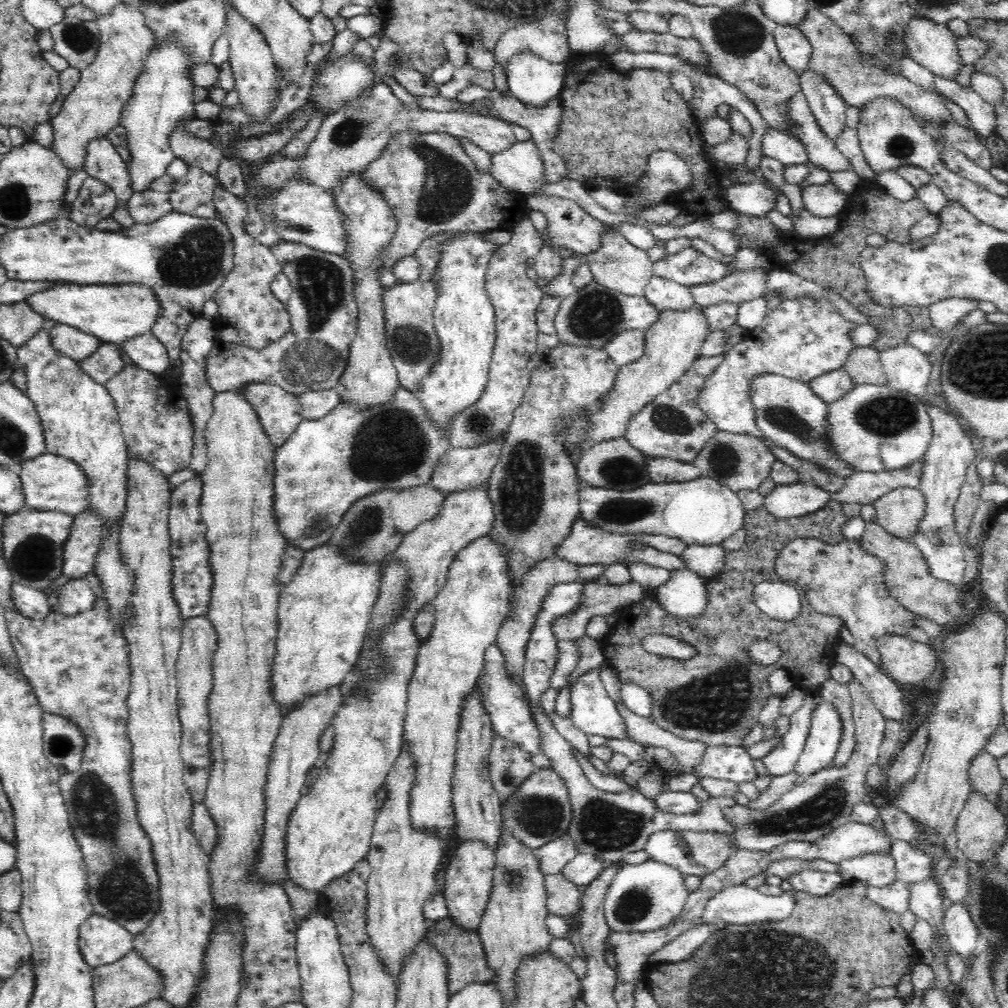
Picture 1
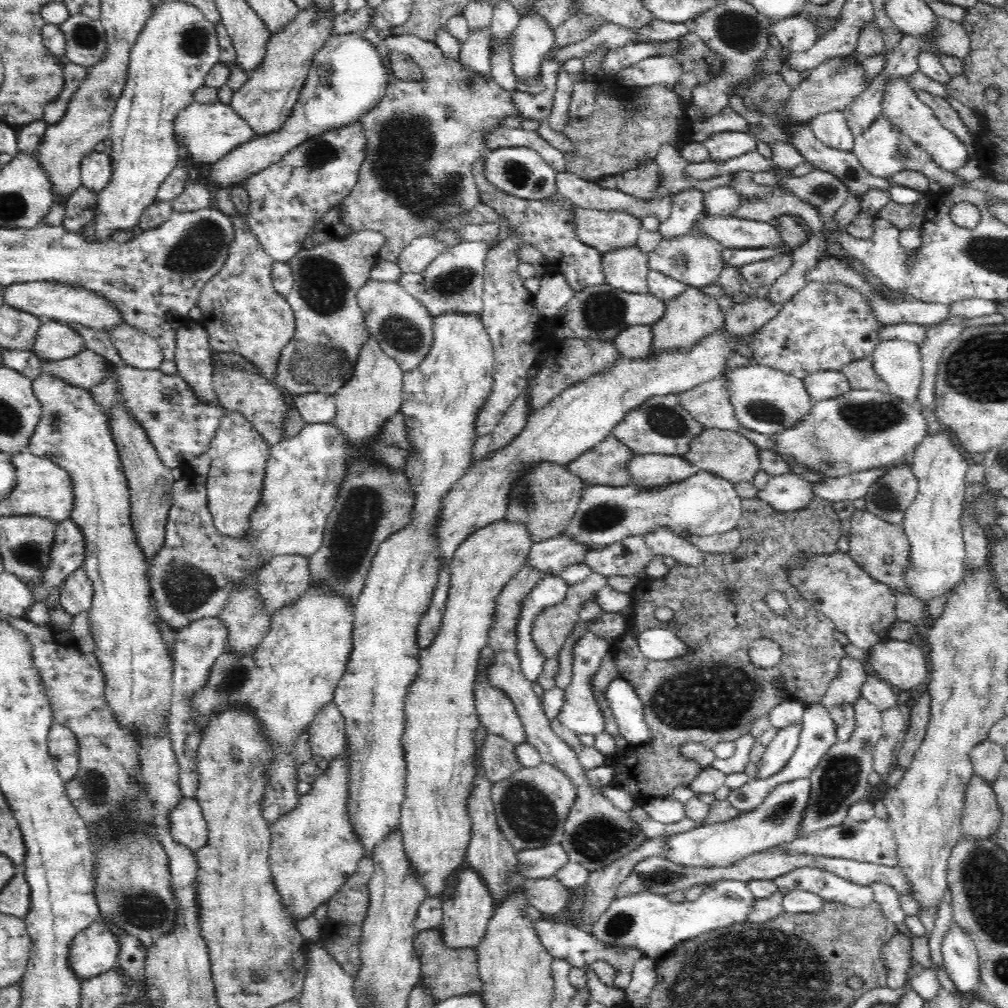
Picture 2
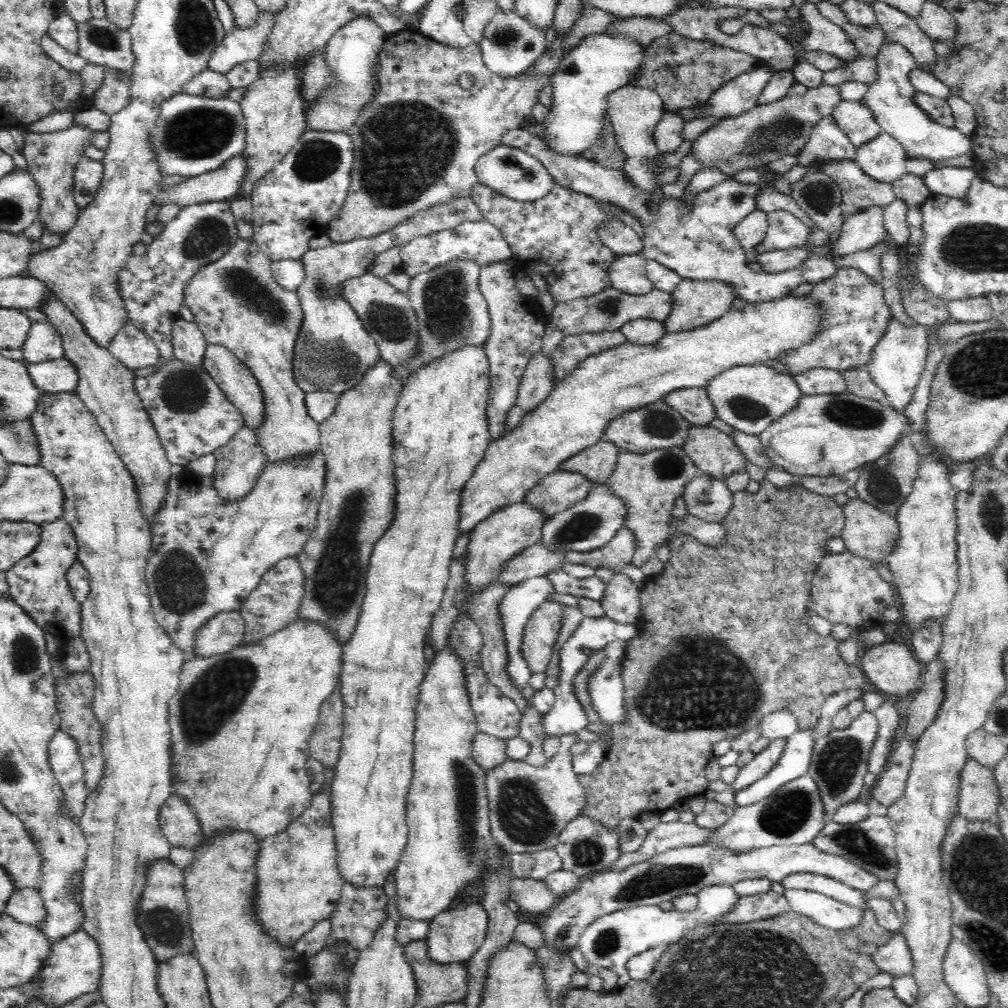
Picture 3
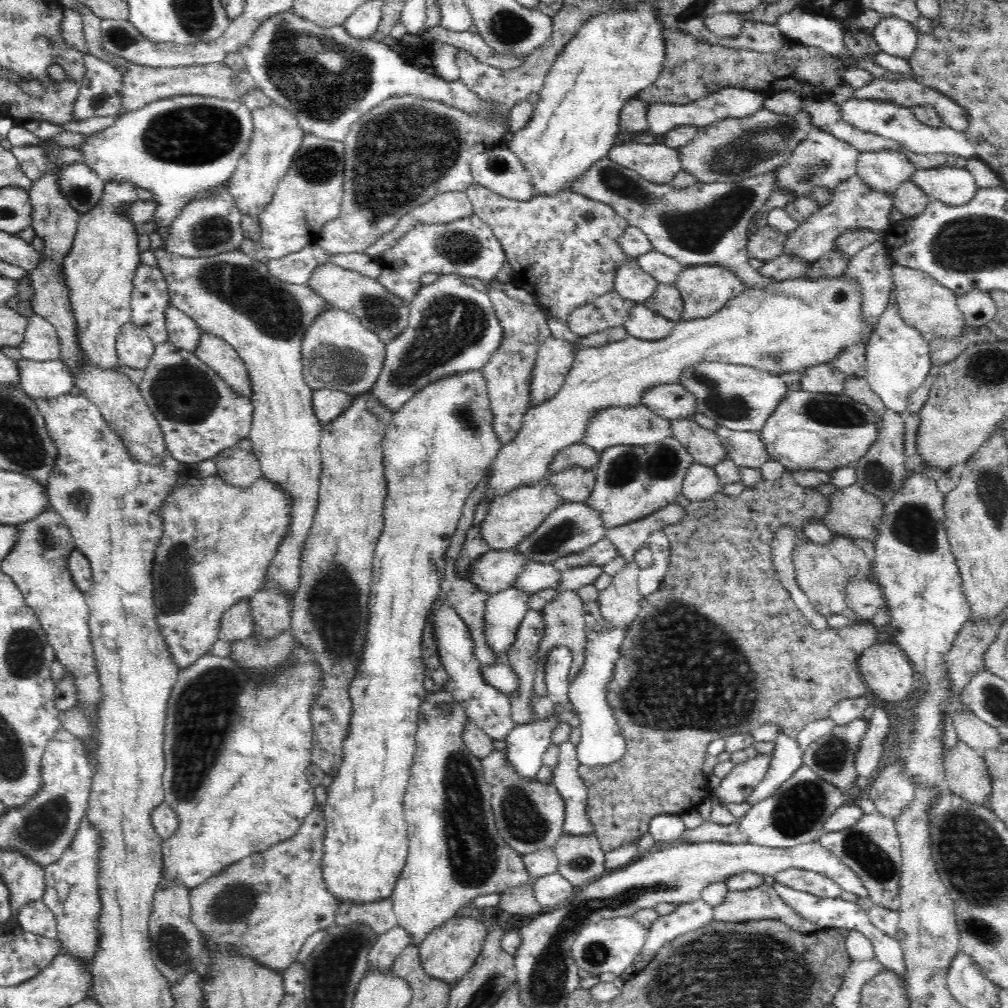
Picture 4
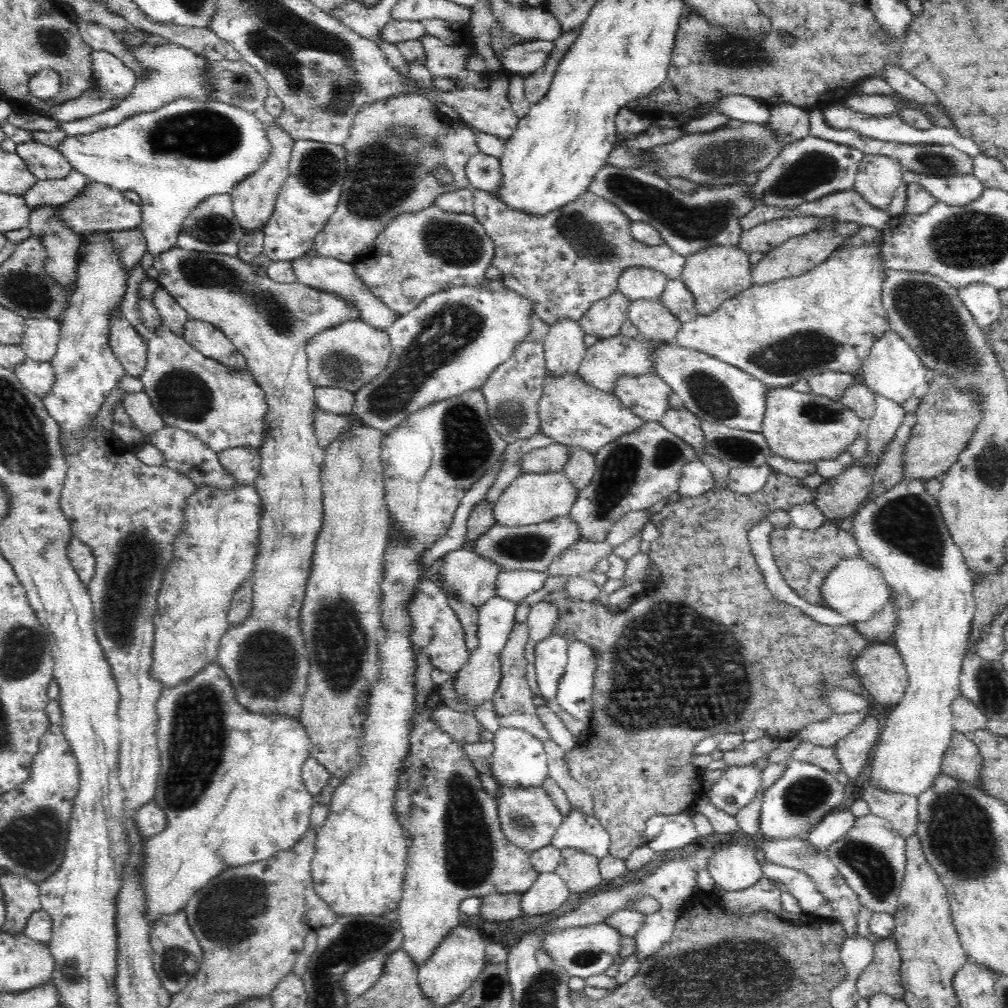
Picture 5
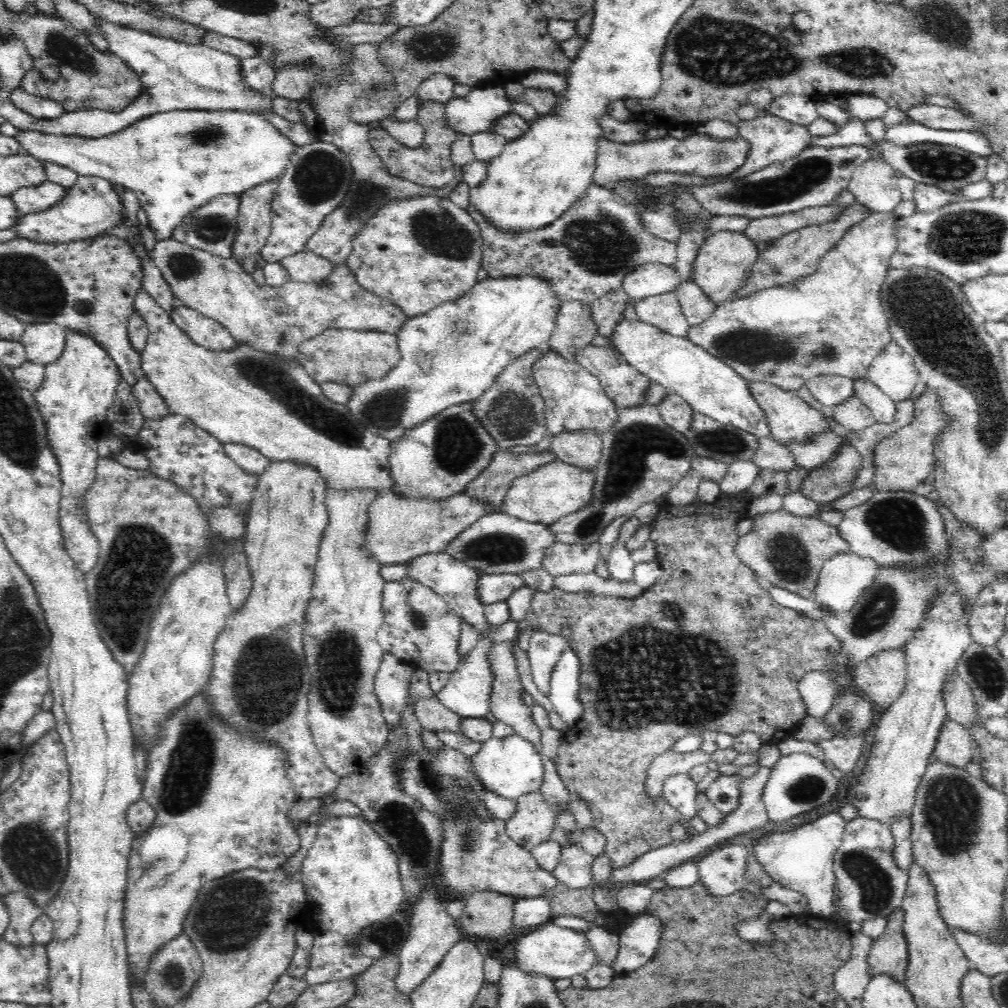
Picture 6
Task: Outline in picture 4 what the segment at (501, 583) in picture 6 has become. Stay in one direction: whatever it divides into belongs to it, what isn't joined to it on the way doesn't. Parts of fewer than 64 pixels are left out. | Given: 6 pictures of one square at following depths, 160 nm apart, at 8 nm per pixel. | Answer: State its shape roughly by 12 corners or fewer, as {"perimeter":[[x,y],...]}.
{"perimeter":[[526,562],[511,587],[532,596],[554,588],[561,571]]}

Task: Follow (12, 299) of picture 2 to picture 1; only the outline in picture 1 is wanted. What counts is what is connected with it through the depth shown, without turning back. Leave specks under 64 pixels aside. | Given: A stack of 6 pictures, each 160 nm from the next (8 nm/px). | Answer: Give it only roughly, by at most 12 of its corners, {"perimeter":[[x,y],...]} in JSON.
{"perimeter":[[66,283],[24,301],[104,343],[150,332],[154,294],[139,285]]}

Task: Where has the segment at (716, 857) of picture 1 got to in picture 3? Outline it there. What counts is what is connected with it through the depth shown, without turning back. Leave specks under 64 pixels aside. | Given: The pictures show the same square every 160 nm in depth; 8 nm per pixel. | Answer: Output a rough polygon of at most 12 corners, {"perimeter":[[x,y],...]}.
{"perimeter":[[809,773],[735,810],[706,843],[812,843],[827,817]]}

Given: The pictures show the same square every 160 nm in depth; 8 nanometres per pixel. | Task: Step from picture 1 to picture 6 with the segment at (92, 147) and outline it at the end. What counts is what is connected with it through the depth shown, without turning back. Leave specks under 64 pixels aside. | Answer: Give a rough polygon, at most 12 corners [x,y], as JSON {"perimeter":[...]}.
{"perimeter":[[44,181],[9,194],[16,216],[54,206],[66,189]]}

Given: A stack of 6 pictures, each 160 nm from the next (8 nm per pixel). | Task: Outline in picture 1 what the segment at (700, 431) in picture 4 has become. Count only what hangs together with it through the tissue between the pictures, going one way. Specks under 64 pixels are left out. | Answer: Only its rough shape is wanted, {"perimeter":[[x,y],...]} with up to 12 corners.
{"perimeter":[[718,431],[693,463],[738,492],[776,456],[759,437]]}

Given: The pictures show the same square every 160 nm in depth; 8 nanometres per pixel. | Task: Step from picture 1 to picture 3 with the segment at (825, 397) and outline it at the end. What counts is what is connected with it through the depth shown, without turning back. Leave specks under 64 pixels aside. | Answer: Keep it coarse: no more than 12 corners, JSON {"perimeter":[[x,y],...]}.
{"perimeter":[[816,367],[795,375],[802,395],[847,391],[839,370]]}

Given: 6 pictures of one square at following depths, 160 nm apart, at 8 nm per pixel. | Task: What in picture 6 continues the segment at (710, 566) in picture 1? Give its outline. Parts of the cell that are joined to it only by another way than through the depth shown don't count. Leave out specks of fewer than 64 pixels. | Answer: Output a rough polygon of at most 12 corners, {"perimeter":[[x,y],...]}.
{"perimeter":[[648,402],[603,432],[594,500],[549,525],[596,542],[612,519],[667,496],[688,439]]}

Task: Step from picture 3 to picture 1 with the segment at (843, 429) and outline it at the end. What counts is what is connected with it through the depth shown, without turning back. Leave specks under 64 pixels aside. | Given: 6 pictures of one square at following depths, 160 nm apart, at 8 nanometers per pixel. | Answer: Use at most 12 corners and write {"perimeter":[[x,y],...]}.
{"perimeter":[[855,385],[826,407],[833,458],[902,468],[932,438],[925,400]]}

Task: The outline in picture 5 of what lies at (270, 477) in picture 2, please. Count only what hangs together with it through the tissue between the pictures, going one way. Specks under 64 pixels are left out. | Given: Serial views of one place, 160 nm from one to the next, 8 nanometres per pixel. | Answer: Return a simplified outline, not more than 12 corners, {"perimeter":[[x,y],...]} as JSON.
{"perimeter":[[253,484],[188,498],[164,574],[149,675],[161,689],[217,659],[252,578]]}

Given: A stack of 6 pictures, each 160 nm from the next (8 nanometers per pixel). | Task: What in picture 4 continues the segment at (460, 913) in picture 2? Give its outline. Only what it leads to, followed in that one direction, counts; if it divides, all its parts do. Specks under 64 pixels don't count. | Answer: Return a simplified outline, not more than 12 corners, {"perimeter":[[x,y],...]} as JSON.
{"perimeter":[[463,915],[419,946],[426,976],[454,986],[482,954],[487,927]]}

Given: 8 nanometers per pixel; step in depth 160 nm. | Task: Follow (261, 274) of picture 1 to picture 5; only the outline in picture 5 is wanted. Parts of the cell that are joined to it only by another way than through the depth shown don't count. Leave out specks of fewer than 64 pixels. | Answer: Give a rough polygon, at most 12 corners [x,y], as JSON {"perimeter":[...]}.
{"perimeter":[[178,246],[154,257],[190,320],[265,391],[248,616],[218,666],[252,714],[300,721],[300,614],[325,452],[306,346],[351,300]]}

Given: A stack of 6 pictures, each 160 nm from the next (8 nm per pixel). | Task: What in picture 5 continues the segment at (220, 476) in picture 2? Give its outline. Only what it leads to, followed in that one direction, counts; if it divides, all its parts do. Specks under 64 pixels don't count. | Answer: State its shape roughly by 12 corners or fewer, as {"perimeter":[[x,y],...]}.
{"perimeter":[[252,446],[227,448],[219,459],[240,485],[253,484],[262,464]]}

